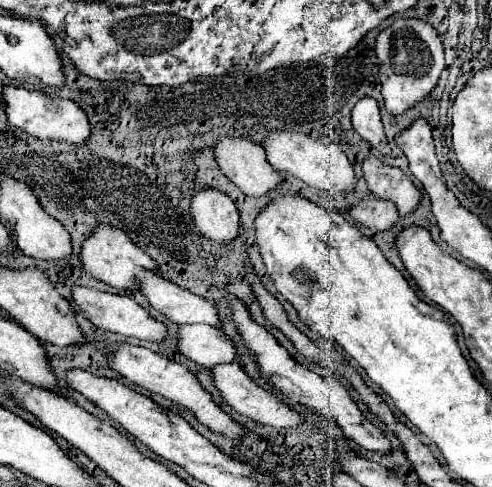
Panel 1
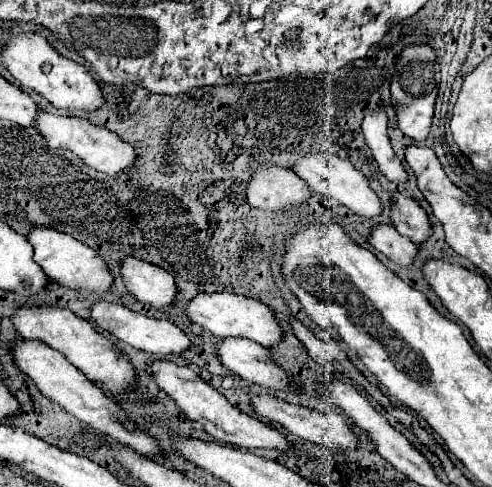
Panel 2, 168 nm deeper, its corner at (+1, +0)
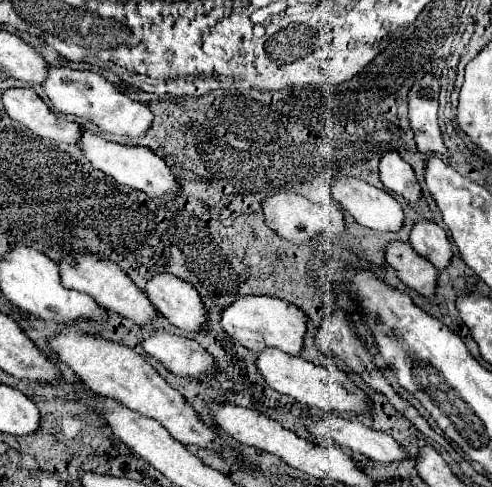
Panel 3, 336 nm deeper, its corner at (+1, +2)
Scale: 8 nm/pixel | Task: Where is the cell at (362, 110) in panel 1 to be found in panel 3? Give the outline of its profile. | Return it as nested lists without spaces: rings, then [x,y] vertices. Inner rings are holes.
[[[386,153],[380,161],[380,179],[386,189],[404,197],[410,203],[416,203],[422,195],[420,183],[414,175],[414,169],[396,153]]]

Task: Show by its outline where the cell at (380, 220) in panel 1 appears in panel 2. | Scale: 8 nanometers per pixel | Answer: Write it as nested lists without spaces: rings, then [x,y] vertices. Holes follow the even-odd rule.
[[[374,225],[370,231],[370,245],[404,267],[408,267],[416,255],[416,245],[410,239],[404,239],[394,225]]]

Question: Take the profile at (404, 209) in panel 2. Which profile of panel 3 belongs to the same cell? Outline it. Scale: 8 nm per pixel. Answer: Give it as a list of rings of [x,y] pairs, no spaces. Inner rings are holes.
[[[418,221],[410,233],[410,245],[426,257],[438,271],[444,271],[452,261],[452,245],[442,227],[430,221]]]

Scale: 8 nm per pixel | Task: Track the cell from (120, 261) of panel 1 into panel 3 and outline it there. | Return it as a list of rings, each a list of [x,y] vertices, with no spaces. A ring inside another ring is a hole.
[[[162,273],[152,277],[144,291],[172,325],[190,333],[206,333],[206,307],[192,285],[174,275]]]

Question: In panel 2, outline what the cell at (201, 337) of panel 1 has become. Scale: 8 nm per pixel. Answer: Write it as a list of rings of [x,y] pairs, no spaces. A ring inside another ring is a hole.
[[[226,337],[214,343],[218,361],[248,383],[286,389],[288,375],[270,359],[270,351],[250,339]]]

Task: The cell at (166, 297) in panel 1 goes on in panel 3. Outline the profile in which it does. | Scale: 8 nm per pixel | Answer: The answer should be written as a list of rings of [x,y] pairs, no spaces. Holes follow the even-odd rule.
[[[240,297],[238,301],[234,301],[230,307],[226,307],[222,311],[222,327],[224,331],[236,339],[238,343],[242,343],[244,347],[252,349],[252,351],[260,351],[266,347],[274,347],[280,349],[284,353],[290,355],[300,355],[302,345],[304,345],[304,333],[306,333],[306,313],[284,301],[284,299],[276,299],[276,297]]]

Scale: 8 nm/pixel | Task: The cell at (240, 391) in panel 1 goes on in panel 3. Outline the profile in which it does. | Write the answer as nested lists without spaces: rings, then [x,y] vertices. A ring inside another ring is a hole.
[[[330,415],[326,419],[308,419],[308,431],[318,439],[334,439],[338,445],[348,447],[354,453],[362,453],[372,461],[392,463],[404,461],[410,453],[388,433],[374,431],[360,421],[342,419],[338,415]]]

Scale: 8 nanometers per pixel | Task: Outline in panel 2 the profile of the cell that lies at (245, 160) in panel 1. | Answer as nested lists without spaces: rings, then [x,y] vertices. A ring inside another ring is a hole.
[[[252,167],[252,179],[246,187],[246,199],[252,207],[278,211],[300,205],[310,197],[308,185],[282,167]]]

